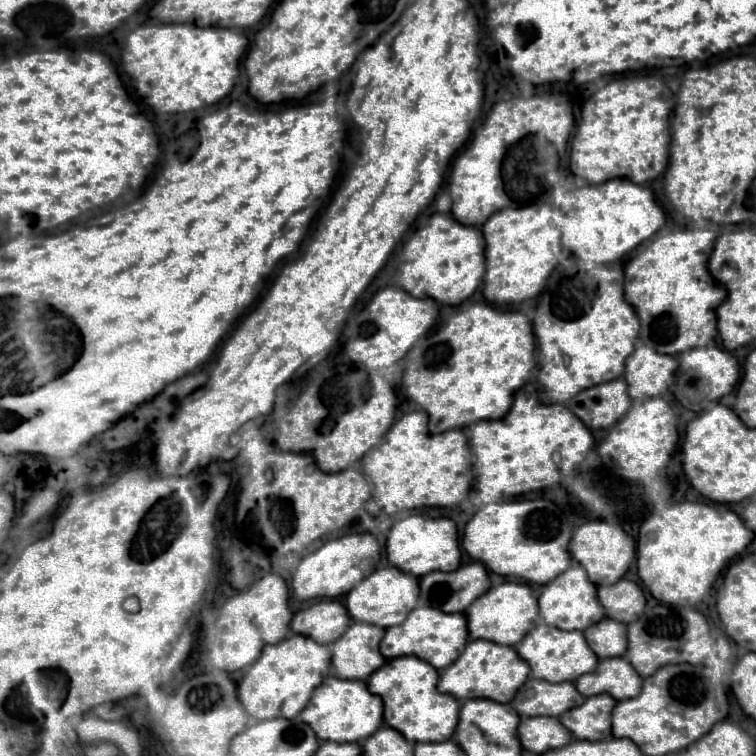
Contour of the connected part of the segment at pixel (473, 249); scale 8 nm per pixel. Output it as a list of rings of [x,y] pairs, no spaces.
[[[435,213],[430,223],[422,229],[412,233],[402,248],[402,263],[400,265],[400,287],[408,289],[412,297],[432,297],[444,305],[458,305],[468,299],[480,285],[486,273],[486,259],[484,259],[484,235],[478,227],[458,223],[450,213]]]

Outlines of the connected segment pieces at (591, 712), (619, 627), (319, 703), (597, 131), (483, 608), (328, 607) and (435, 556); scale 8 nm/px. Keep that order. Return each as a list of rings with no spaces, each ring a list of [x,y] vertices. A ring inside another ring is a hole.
[[[608,693],[588,697],[580,707],[570,709],[560,717],[562,725],[578,739],[602,741],[612,737],[612,709],[616,699]]]
[[[604,617],[596,625],[588,627],[584,631],[588,645],[592,645],[592,651],[598,657],[620,657],[628,649],[628,635],[626,625],[620,621],[614,621],[610,617]]]
[[[328,675],[322,685],[314,691],[308,707],[300,713],[302,721],[312,725],[316,737],[324,741],[360,741],[370,737],[384,721],[384,703],[382,697],[368,691],[366,681],[340,679],[336,675]]]
[[[654,75],[624,77],[608,83],[582,107],[582,119],[572,139],[572,157],[570,157],[572,173],[584,177],[588,183],[600,183],[612,177],[628,177],[630,181],[636,183],[656,179],[666,169],[668,163],[668,147],[670,147],[668,115],[672,107],[674,107],[672,91],[664,85],[662,79]]]
[[[504,581],[492,587],[482,597],[478,597],[466,609],[466,619],[468,619],[470,639],[488,639],[500,645],[516,645],[524,639],[526,633],[530,633],[540,623],[538,599],[534,597],[534,591],[528,583]]]
[[[322,599],[298,611],[290,627],[294,633],[304,633],[316,643],[332,643],[344,633],[344,629],[348,629],[350,623],[352,617],[340,601]]]
[[[414,514],[394,523],[386,541],[388,561],[416,577],[432,571],[452,571],[460,565],[460,541],[458,527],[448,517],[432,519],[424,514]]]

